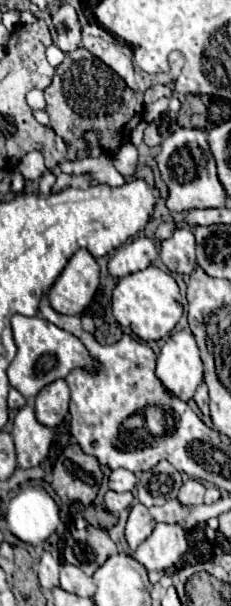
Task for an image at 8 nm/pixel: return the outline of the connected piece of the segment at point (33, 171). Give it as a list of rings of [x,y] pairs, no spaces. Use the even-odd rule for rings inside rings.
[[[30,152],[30,154],[26,154],[26,156],[20,160],[18,170],[22,172],[22,176],[24,176],[26,180],[38,180],[38,178],[44,174],[44,170],[46,170],[42,154],[40,154],[40,152]]]

